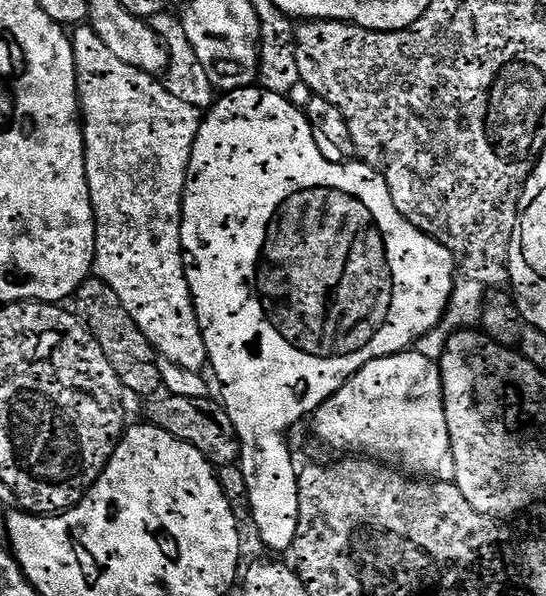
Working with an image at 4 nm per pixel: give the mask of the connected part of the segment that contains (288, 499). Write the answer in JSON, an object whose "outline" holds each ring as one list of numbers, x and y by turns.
{"outline":[[247,88,223,93,219,98,222,99,210,111,205,111,186,173,186,191,182,197,182,253,188,263,186,279,204,336,209,369,214,369,222,385,220,404,228,412,228,420,232,420,232,428,236,428,242,445,242,482,246,485,246,498,250,501,254,526,268,549,289,551,296,540,300,516,300,470,297,465,294,467,290,446,282,433,292,429,301,418,313,416,353,374,364,368,364,364,411,349,426,333,437,328,449,308,456,281,456,263,454,254,448,252,448,248,420,232,398,211,382,174,361,160,342,161,327,156,307,115,301,109,298,111,287,95]]}

